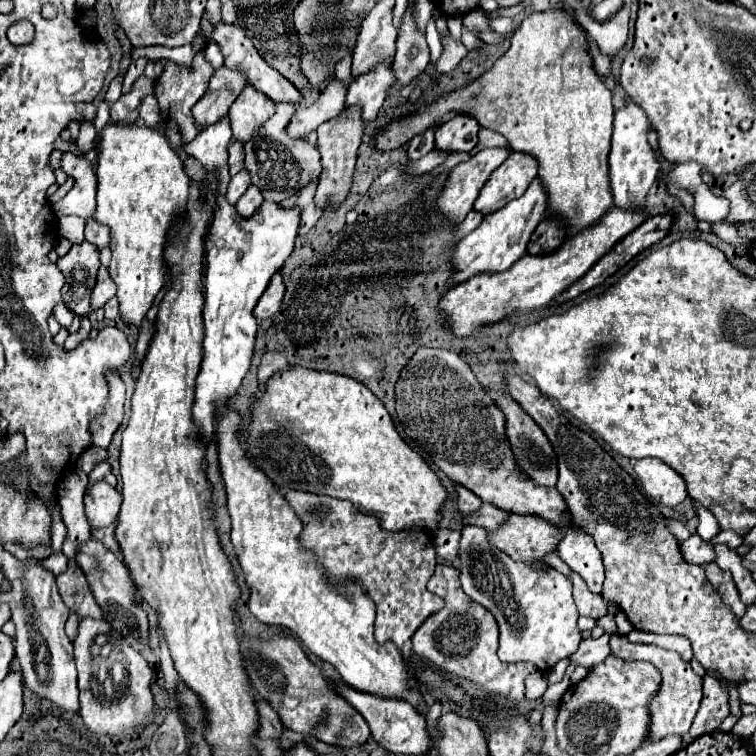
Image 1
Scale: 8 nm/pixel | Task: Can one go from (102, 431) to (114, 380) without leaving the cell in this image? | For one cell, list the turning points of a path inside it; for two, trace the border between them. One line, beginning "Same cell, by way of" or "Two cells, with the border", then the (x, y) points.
Same cell, by way of (106, 430)

